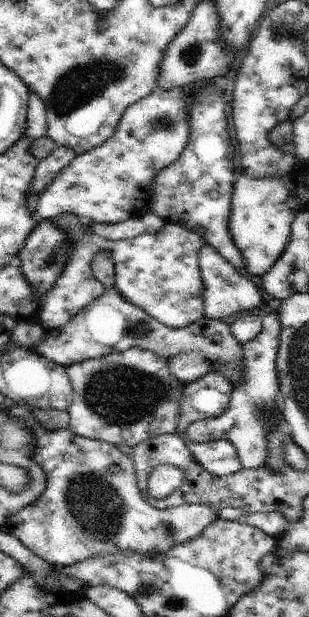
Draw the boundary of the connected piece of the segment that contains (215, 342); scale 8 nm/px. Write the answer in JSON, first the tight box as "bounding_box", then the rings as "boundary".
{"bounding_box":[36,285,244,387],"boundary":[[[108,285],[102,297],[84,307],[74,319],[70,319],[68,325],[62,326],[60,331],[47,331],[47,334],[48,337],[44,337],[36,345],[36,351],[62,367],[68,367],[72,363],[82,363],[87,359],[98,359],[98,355],[104,355],[110,351],[117,351],[114,352],[117,354],[124,353],[133,347],[140,347],[144,351],[154,351],[162,359],[199,351],[204,355],[204,359],[208,359],[208,363],[211,363],[210,371],[222,373],[232,383],[232,387],[240,383],[242,371],[244,371],[242,344],[234,337],[230,324],[204,315],[196,323],[182,329],[166,327],[140,307],[126,301],[120,295],[120,291],[116,291],[116,285],[112,287]]]}

